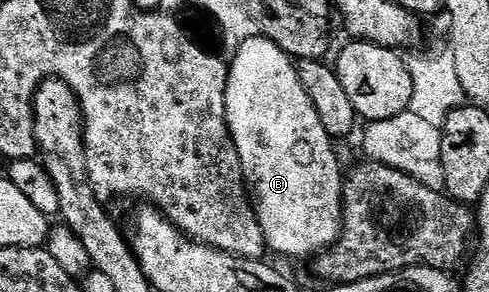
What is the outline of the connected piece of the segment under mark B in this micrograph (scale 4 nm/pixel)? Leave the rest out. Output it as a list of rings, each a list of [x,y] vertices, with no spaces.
[[[262,35],[247,39],[229,59],[225,109],[227,124],[241,157],[243,178],[268,248],[279,255],[293,255],[297,259],[326,251],[343,229],[345,171],[339,168],[336,144],[321,125],[317,109],[301,83],[298,66],[285,52],[277,49],[273,41]]]

